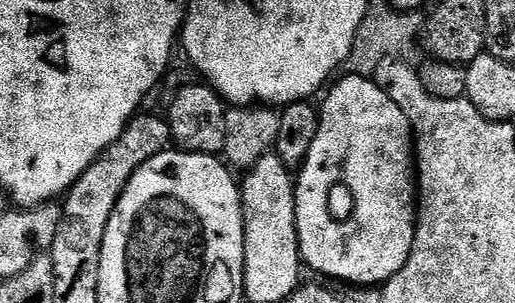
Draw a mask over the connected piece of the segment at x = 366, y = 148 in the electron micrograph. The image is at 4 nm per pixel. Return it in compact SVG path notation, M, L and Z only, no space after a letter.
M349 74L343 77L330 93L325 93L312 150L308 150L308 158L296 172L298 248L309 271L311 268L346 284L382 286L408 262L414 241L414 222L418 218L414 134L404 110L373 79Z

